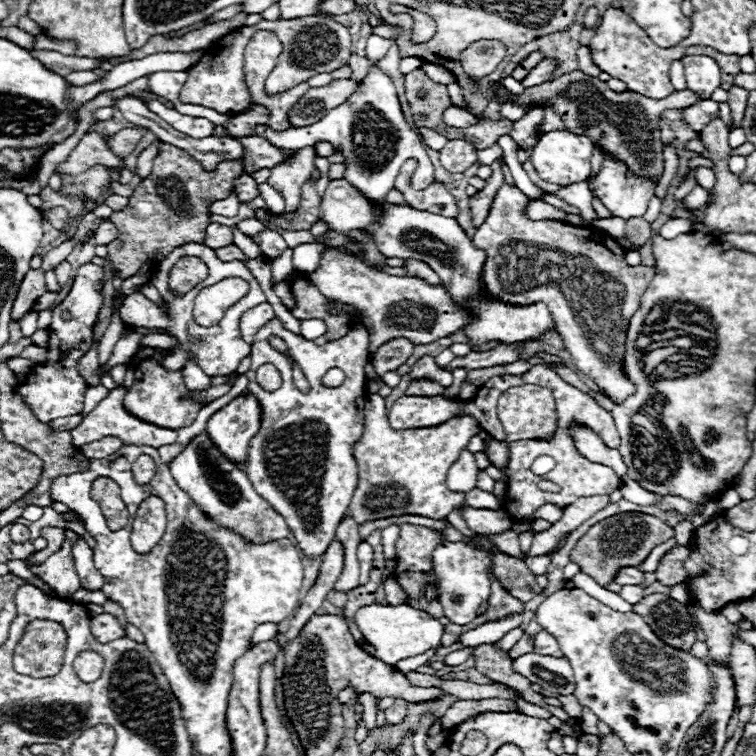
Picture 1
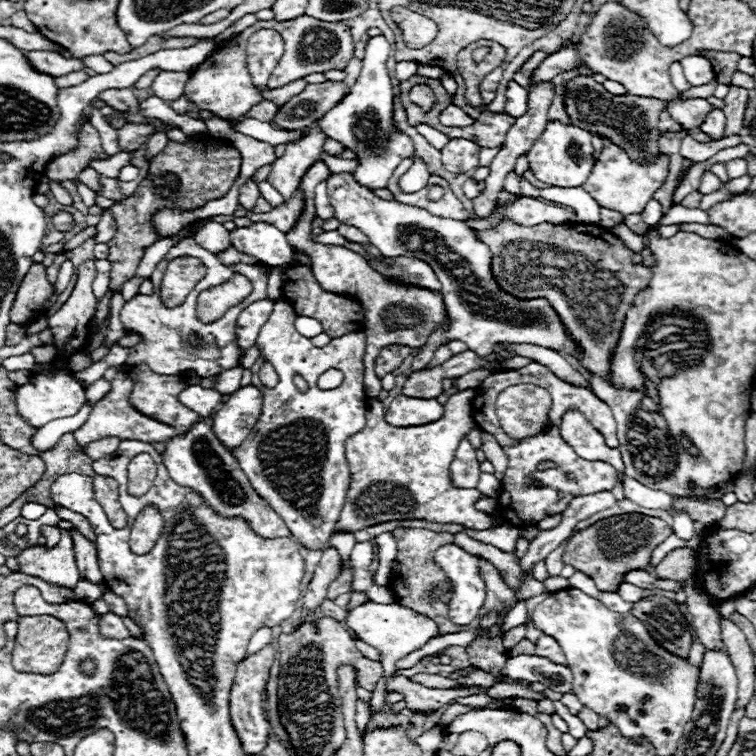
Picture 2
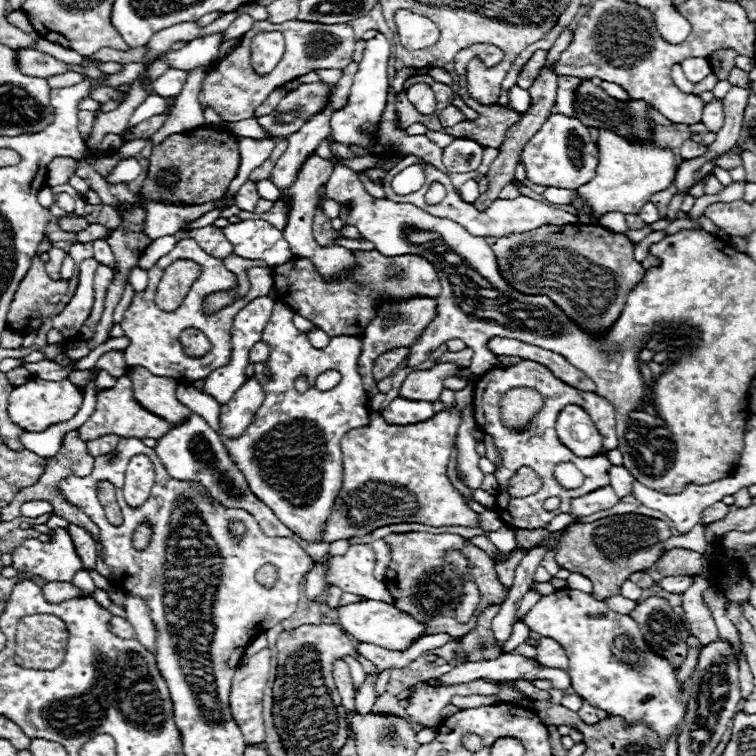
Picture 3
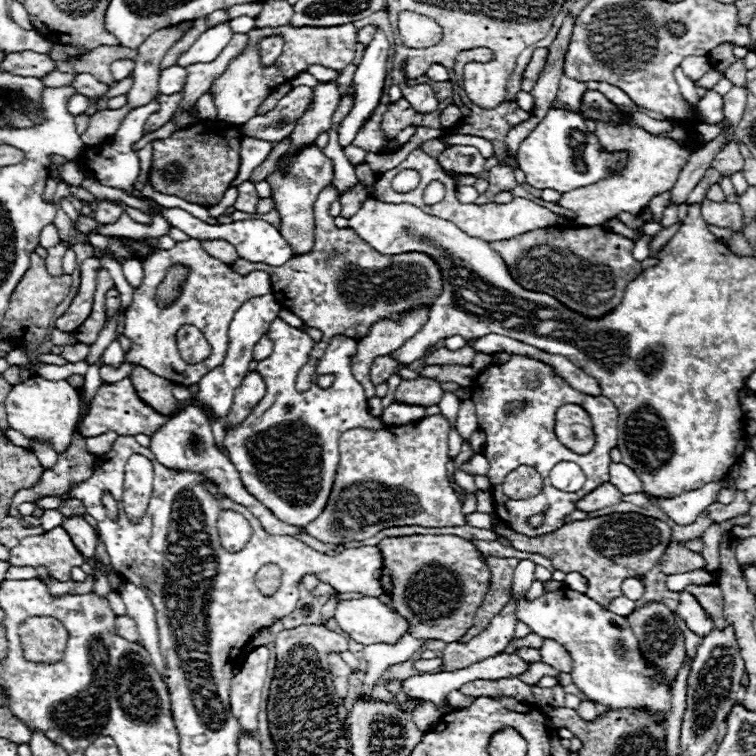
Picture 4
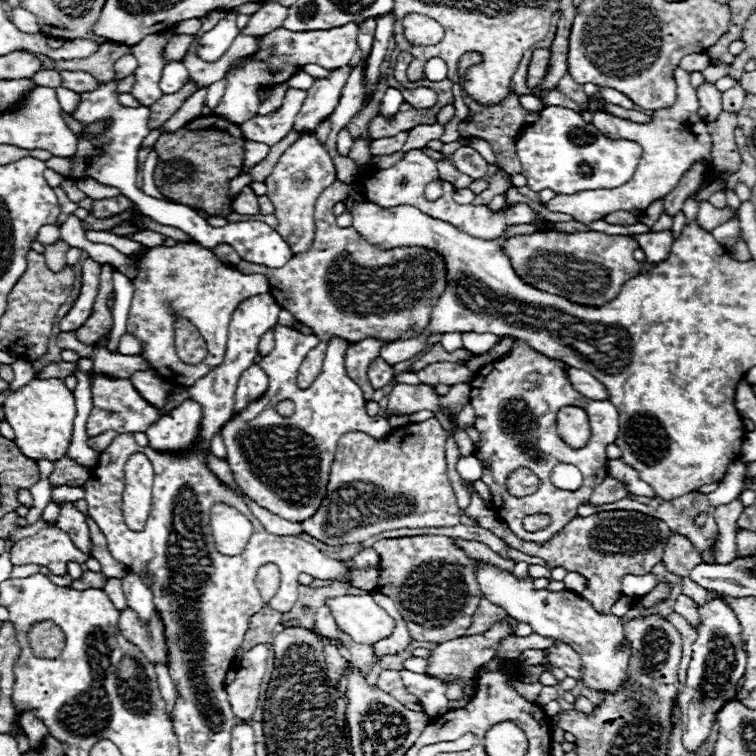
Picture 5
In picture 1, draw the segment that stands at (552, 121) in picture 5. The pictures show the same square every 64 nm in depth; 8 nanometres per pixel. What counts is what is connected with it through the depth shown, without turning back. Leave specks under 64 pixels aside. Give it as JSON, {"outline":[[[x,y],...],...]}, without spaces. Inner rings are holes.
{"outline":[[[566,130],[544,134],[532,152],[532,164],[534,164],[536,172],[540,174],[540,178],[546,182],[560,184],[560,186],[570,186],[574,182],[588,180],[590,158],[592,158],[592,142],[584,136],[576,136]]]}

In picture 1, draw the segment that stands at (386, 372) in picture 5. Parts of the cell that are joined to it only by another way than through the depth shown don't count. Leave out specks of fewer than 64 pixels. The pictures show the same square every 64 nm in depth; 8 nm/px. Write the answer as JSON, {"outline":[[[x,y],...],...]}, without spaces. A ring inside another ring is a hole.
{"outline":[[[392,338],[386,344],[382,344],[376,350],[376,356],[372,360],[372,366],[380,376],[384,376],[390,370],[396,370],[402,366],[414,352],[414,344],[406,338]]]}

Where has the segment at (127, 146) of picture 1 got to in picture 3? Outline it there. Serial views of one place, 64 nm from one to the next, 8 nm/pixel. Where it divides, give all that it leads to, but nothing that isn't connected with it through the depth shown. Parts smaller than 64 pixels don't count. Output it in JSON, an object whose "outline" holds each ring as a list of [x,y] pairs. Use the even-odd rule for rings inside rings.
{"outline":[[[164,114],[164,116],[152,116],[152,118],[140,122],[138,126],[134,126],[130,130],[130,134],[124,136],[124,140],[130,142],[130,140],[138,140],[138,138],[150,138],[160,128],[160,124],[164,124],[166,118],[168,118],[168,114]]]}

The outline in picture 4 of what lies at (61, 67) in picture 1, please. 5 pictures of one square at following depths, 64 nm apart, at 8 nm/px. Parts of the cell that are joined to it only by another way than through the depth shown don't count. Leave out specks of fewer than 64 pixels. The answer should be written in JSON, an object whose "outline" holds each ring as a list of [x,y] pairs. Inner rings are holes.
{"outline":[[[24,50],[24,52],[8,54],[4,68],[8,68],[8,72],[16,72],[20,76],[42,76],[44,78],[46,74],[56,70],[56,62],[46,54]]]}

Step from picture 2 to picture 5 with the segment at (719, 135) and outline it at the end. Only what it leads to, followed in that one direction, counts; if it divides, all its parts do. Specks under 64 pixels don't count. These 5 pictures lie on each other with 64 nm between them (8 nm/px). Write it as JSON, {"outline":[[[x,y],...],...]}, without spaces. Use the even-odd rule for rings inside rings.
{"outline":[[[702,84],[698,88],[698,100],[700,100],[700,108],[704,112],[700,112],[704,122],[712,122],[718,120],[720,112],[722,112],[722,94],[716,90],[714,84]]]}

